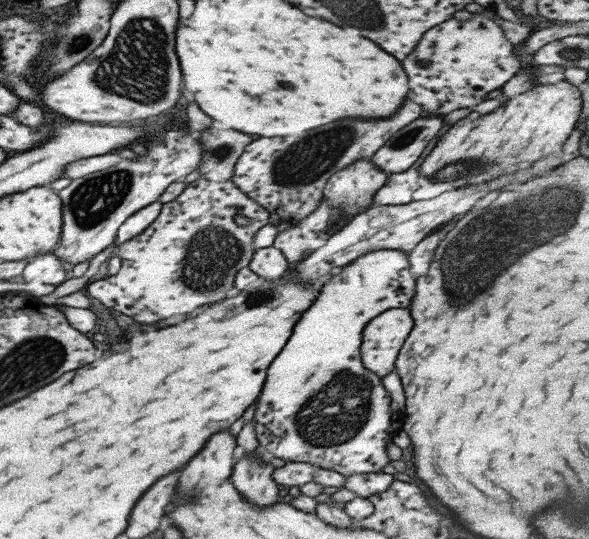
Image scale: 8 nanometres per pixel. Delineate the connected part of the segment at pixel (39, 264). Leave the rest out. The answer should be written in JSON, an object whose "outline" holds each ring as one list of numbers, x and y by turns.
{"outline":[[53,252,38,255,25,266,23,273,25,282,52,284,57,286,66,280,67,270,64,269,61,258]]}

